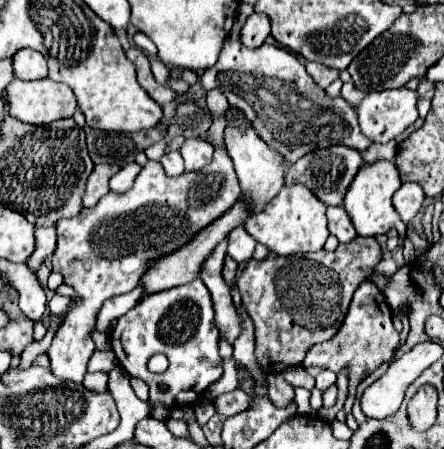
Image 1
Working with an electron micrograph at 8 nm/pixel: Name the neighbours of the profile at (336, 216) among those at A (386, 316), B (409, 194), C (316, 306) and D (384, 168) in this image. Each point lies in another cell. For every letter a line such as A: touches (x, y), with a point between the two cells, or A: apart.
A: apart
B: apart
C: touches (350, 241)
D: touches (350, 220)

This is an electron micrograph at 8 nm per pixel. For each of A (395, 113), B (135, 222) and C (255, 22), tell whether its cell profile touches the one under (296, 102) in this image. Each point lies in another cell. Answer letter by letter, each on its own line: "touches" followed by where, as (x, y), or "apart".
A: touches (360, 127)
B: touches (222, 92)
C: touches (242, 41)

